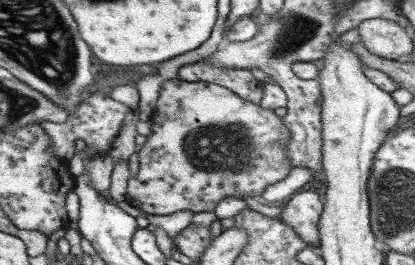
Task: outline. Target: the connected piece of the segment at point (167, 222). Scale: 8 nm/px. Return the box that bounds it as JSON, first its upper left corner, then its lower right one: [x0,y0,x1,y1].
[116,201,194,242]

